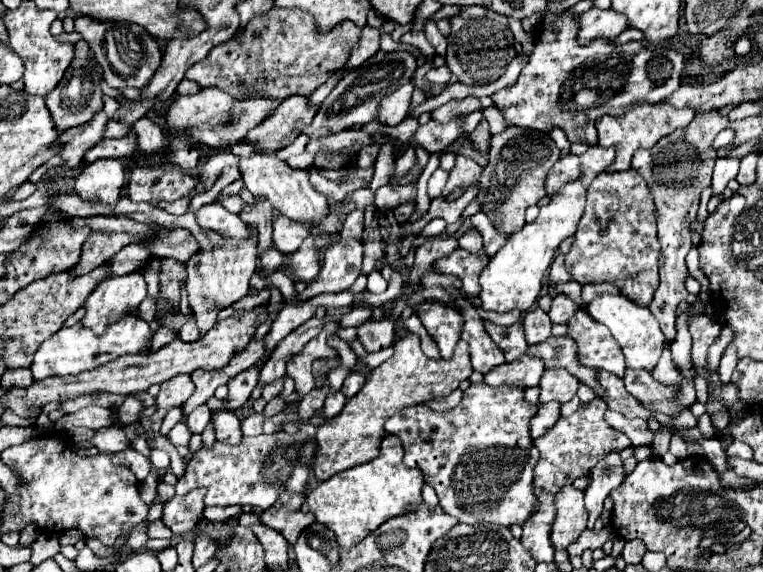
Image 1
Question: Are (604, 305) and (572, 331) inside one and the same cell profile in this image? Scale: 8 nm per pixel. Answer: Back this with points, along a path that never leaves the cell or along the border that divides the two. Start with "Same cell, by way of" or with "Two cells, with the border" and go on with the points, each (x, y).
Two cells, with the border (586, 311), (597, 322), (609, 328), (609, 332), (611, 332), (613, 338), (617, 340), (617, 344), (621, 347), (625, 357), (626, 369)

